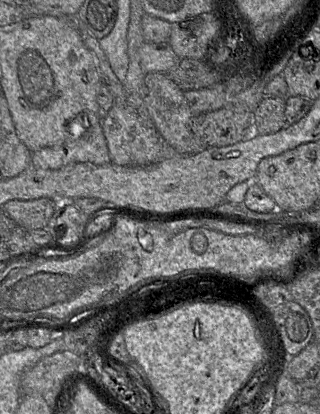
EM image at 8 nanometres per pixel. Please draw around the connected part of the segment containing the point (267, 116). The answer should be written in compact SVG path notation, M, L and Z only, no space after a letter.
M264 96L253 111L253 132L260 135L272 134L286 125L285 98Z

